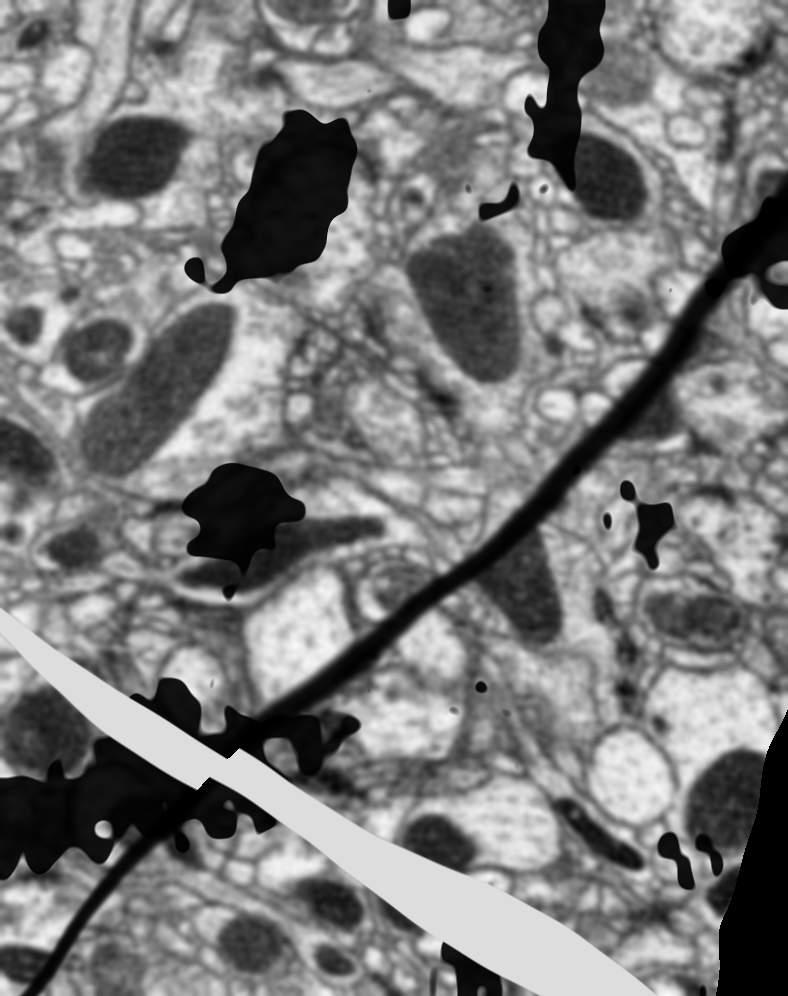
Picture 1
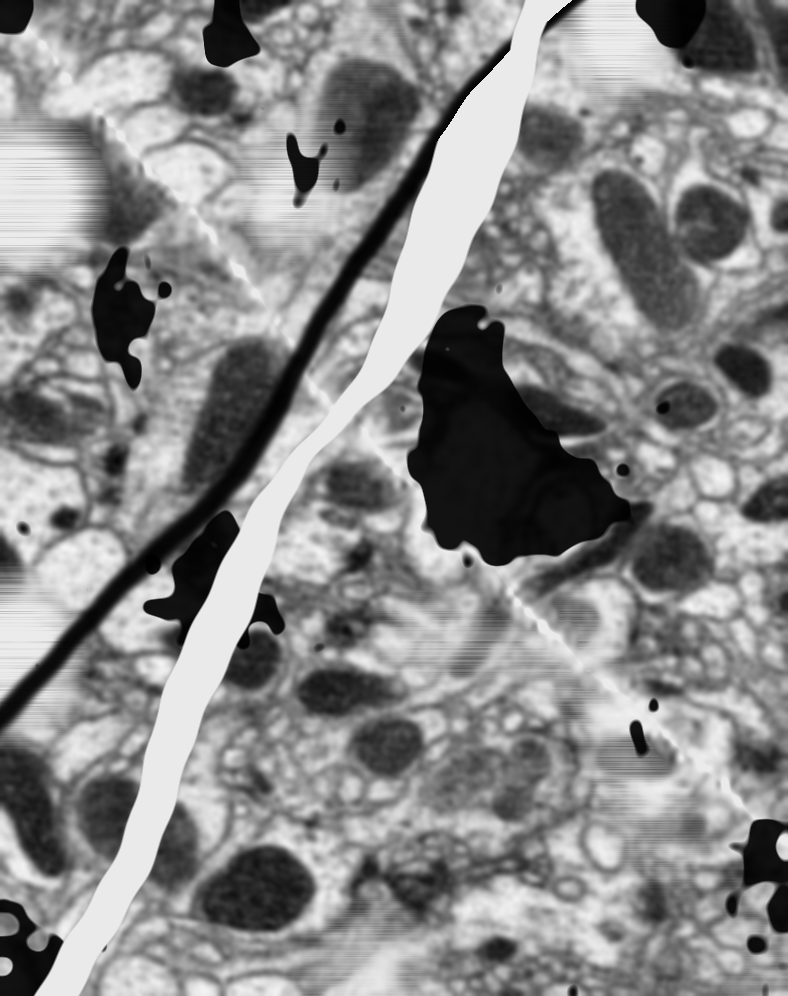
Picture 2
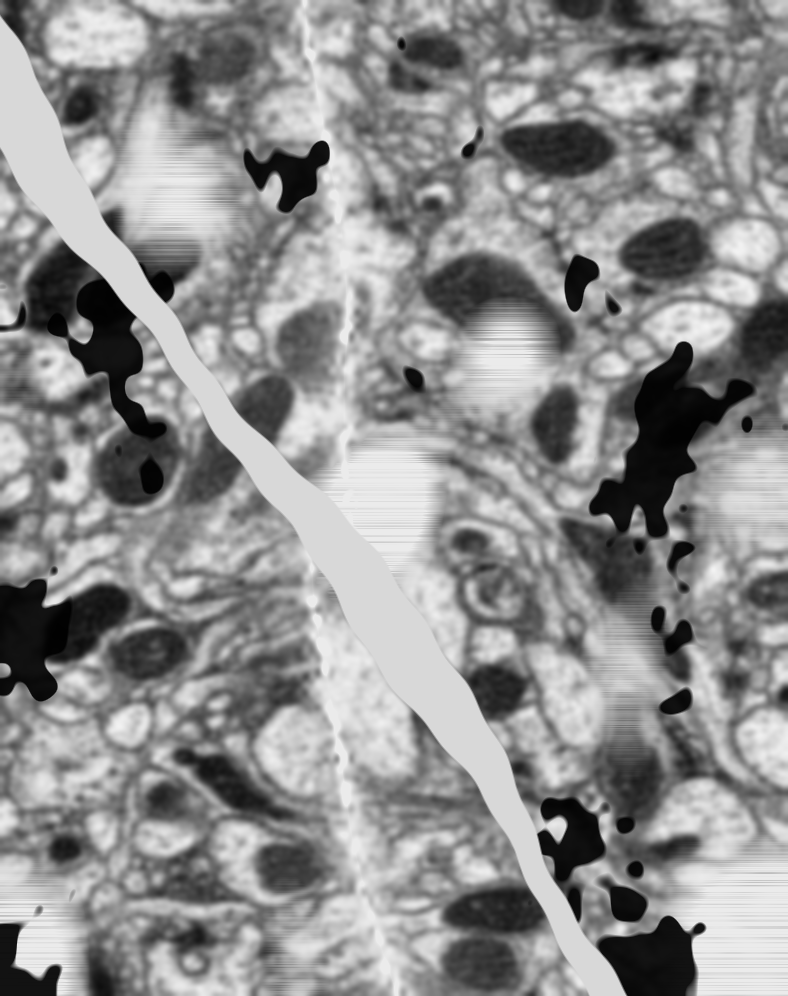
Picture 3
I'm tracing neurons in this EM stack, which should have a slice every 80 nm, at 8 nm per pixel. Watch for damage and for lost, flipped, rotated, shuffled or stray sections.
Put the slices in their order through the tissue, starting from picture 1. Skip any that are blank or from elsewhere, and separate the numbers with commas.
1, 2, 3

